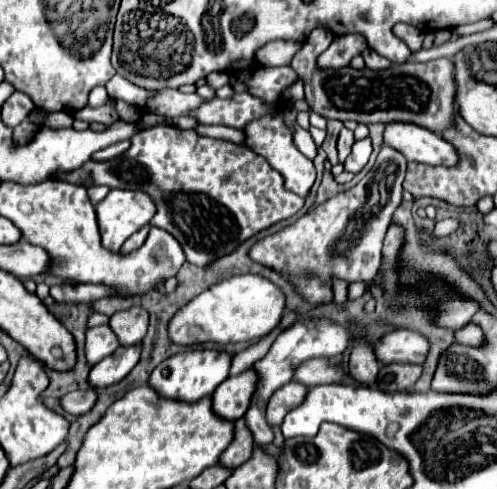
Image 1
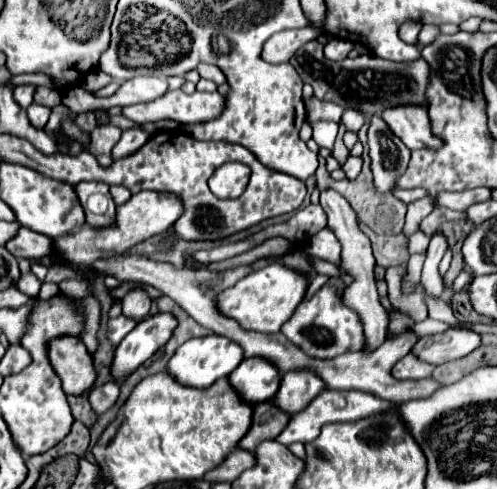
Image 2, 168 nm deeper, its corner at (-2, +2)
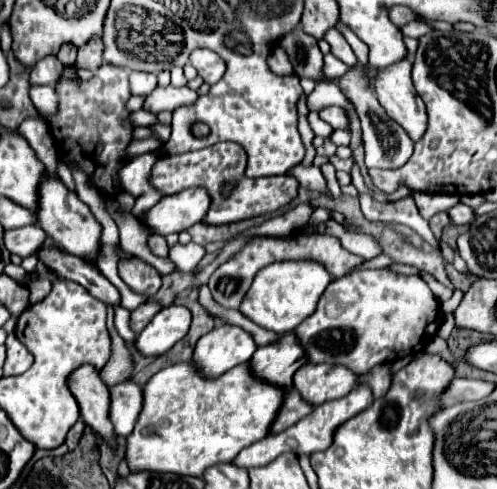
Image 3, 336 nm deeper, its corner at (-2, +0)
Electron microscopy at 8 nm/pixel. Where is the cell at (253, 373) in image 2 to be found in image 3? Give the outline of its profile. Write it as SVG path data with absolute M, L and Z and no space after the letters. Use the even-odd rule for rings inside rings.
M294 332L282 334L282 340L276 340L266 346L258 346L252 356L252 372L264 376L268 382L280 386L290 386L294 372L308 362L304 346L298 342Z

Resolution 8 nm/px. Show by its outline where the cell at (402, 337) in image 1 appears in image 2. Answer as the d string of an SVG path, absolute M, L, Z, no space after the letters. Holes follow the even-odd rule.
M450 328L440 334L422 336L410 350L416 358L428 364L444 364L448 360L466 356L474 348L480 346L480 336L474 330L456 330Z

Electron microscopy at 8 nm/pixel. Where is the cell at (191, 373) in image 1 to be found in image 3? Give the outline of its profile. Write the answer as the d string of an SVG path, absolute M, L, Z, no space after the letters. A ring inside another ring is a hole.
M218 324L198 340L192 360L206 378L212 378L248 362L256 348L250 332L232 324Z

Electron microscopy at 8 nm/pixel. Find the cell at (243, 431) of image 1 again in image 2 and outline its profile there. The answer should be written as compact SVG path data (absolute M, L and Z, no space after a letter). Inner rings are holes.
M270 400L256 404L254 406L254 414L252 414L252 426L250 426L248 434L240 440L238 448L254 452L256 446L262 440L276 438L286 428L288 420L290 420L290 416L280 412Z

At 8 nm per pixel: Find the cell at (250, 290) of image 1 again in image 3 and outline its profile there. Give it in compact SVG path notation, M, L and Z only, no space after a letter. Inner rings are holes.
M316 260L276 262L262 268L256 274L252 288L244 296L240 312L266 330L272 330L276 334L286 334L286 332L292 332L304 318L314 314L316 304L330 282L332 282L332 276L322 262L316 262Z

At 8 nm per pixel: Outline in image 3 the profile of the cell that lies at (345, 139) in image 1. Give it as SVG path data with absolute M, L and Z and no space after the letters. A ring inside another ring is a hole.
M326 106L320 110L320 118L330 124L334 130L338 128L348 128L348 118L346 118L346 112L344 108L340 106Z

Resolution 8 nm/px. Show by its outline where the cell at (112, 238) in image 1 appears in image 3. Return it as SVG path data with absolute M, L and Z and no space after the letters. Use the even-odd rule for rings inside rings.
M186 188L178 194L164 196L152 210L144 214L150 234L174 234L188 230L204 220L210 210L210 194L206 188Z

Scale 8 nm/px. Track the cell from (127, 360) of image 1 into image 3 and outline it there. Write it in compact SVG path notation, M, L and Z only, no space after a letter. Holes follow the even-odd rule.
M180 304L166 306L152 318L146 330L138 334L136 348L144 356L160 356L186 336L190 322L192 322L192 314L186 306Z

